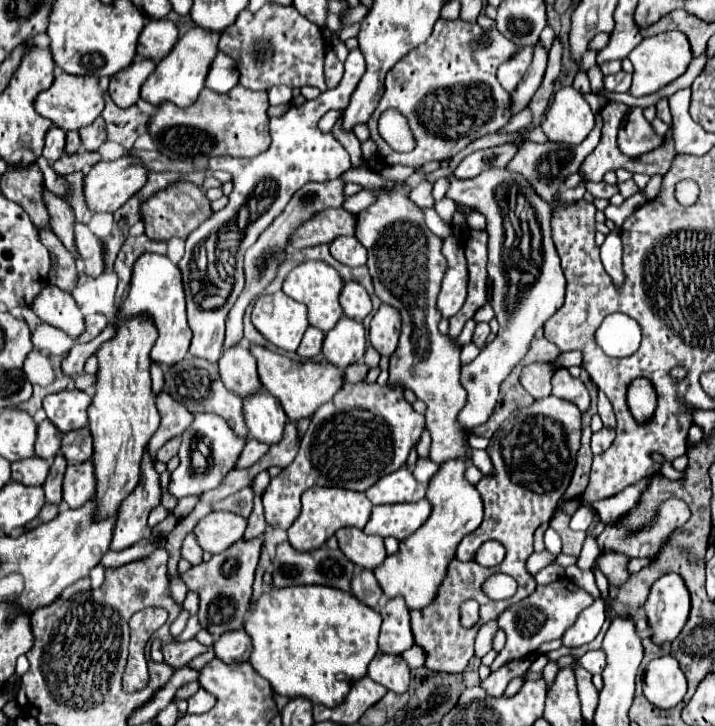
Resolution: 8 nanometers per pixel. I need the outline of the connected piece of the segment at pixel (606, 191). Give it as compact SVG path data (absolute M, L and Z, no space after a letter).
M587 182L585 184L585 188L587 188L587 192L591 192L593 194L593 198L611 198L613 194L617 194L619 190L617 190L617 186L609 186L609 184L605 184L605 182Z

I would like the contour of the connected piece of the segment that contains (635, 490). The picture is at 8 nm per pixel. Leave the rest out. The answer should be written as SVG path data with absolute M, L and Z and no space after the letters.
M643 478L641 482L633 484L633 486L627 486L623 492L611 496L611 498L605 498L605 500L599 500L599 502L593 502L591 506L597 510L599 514L599 520L617 520L623 512L627 512L627 508L635 506L635 502L639 500L643 488L647 484L647 478Z

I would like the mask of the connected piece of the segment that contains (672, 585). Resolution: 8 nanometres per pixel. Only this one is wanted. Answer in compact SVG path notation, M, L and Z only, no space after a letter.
M679 574L661 576L649 590L645 614L653 628L653 642L673 642L683 630L691 610L691 594Z

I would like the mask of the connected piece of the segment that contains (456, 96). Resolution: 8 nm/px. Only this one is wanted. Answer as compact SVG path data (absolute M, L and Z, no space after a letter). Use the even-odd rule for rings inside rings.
M439 18L427 42L403 56L387 74L385 94L367 122L371 140L377 144L377 160L385 166L403 164L413 168L433 160L449 160L467 148L469 142L507 126L513 118L513 114L509 114L513 102L511 94L495 80L495 72L499 64L507 62L517 50L519 46L509 42L509 38L495 30L495 26L483 30L479 24L469 24L461 18ZM389 108L399 110L407 118L417 142L413 152L395 152L377 134L377 118Z

